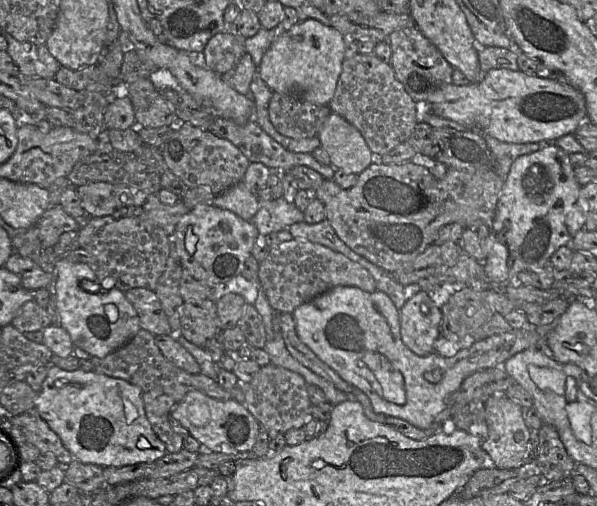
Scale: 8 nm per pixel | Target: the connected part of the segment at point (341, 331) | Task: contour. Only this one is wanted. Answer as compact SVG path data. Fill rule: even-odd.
M336 286L298 306L292 316L299 339L344 381L364 392L376 413L403 419L419 429L426 429L432 425L438 414L448 407L448 397L460 388L468 376L484 369L503 366L503 363L513 355L529 348L540 347L551 328L534 329L529 326L512 333L492 335L459 350L452 357L444 357L435 351L425 356L418 356L402 341L399 310L389 296L379 290L366 292L354 286ZM381 370L399 371L402 374L406 392L404 404L398 405L382 397Z

